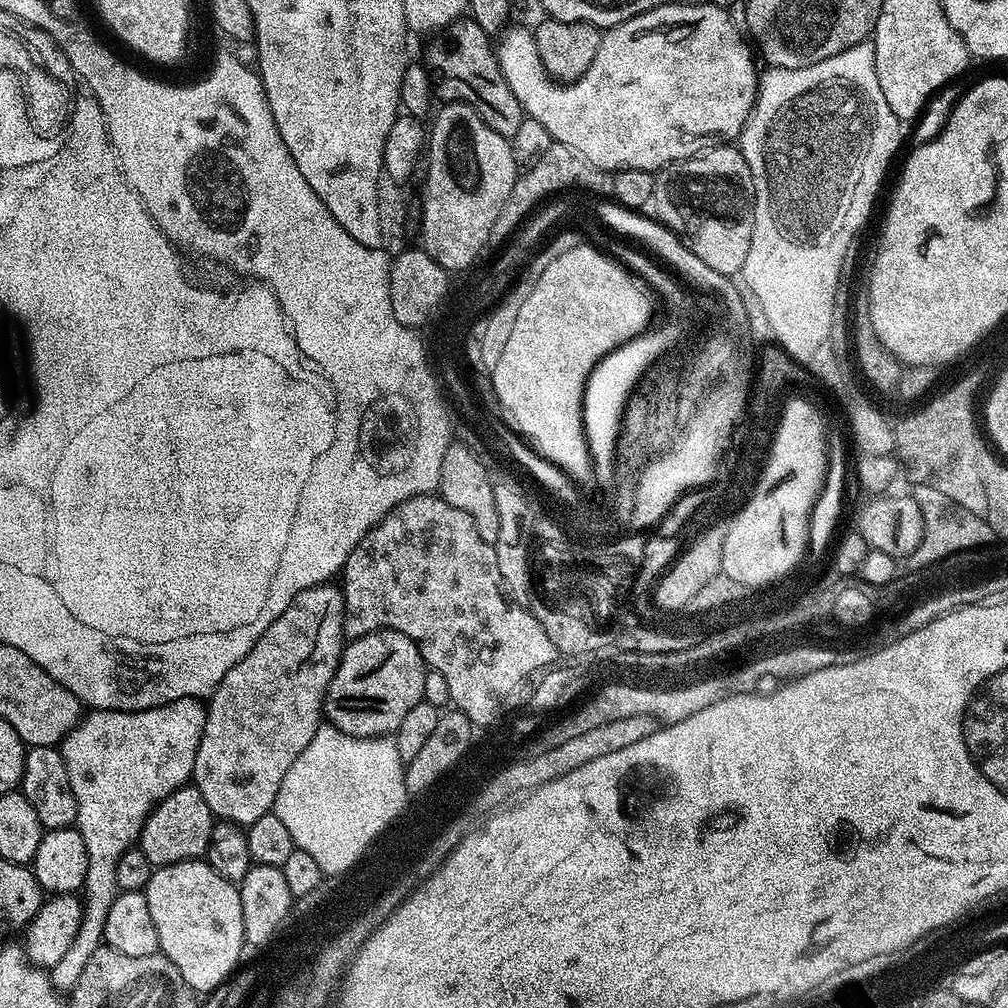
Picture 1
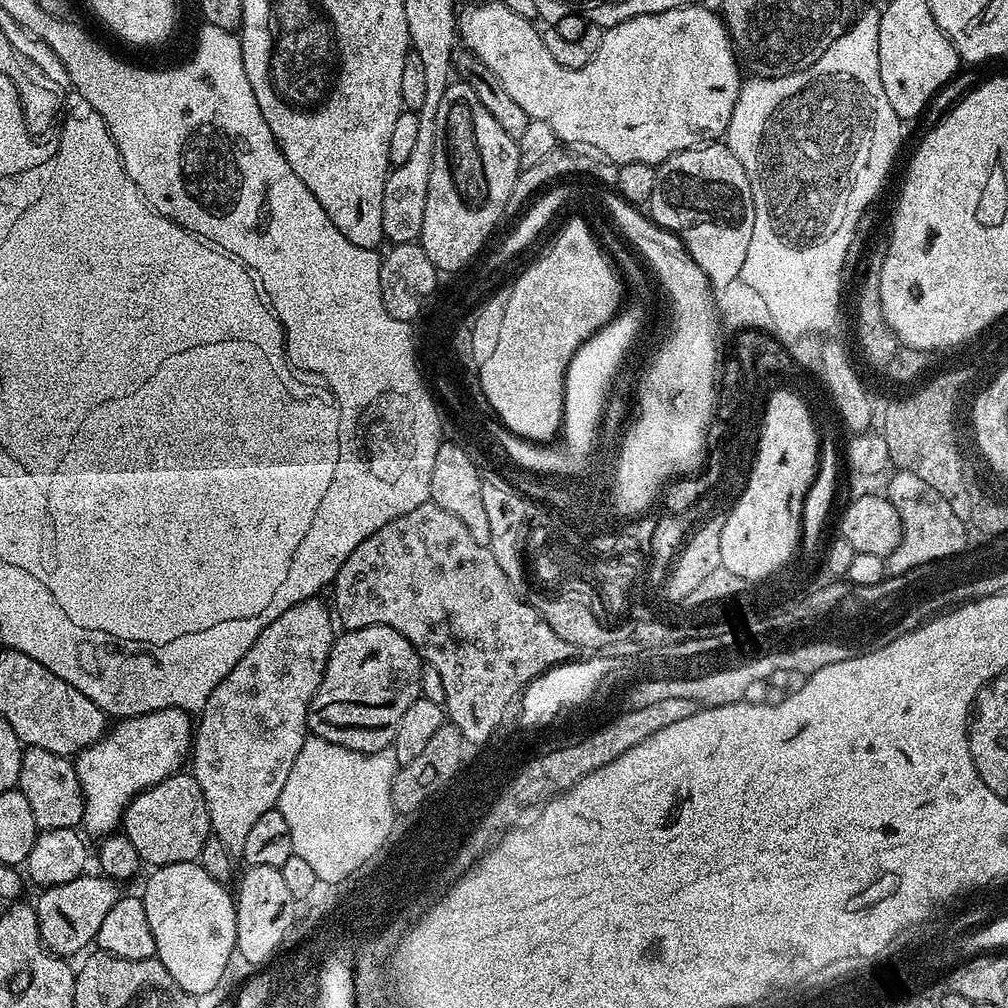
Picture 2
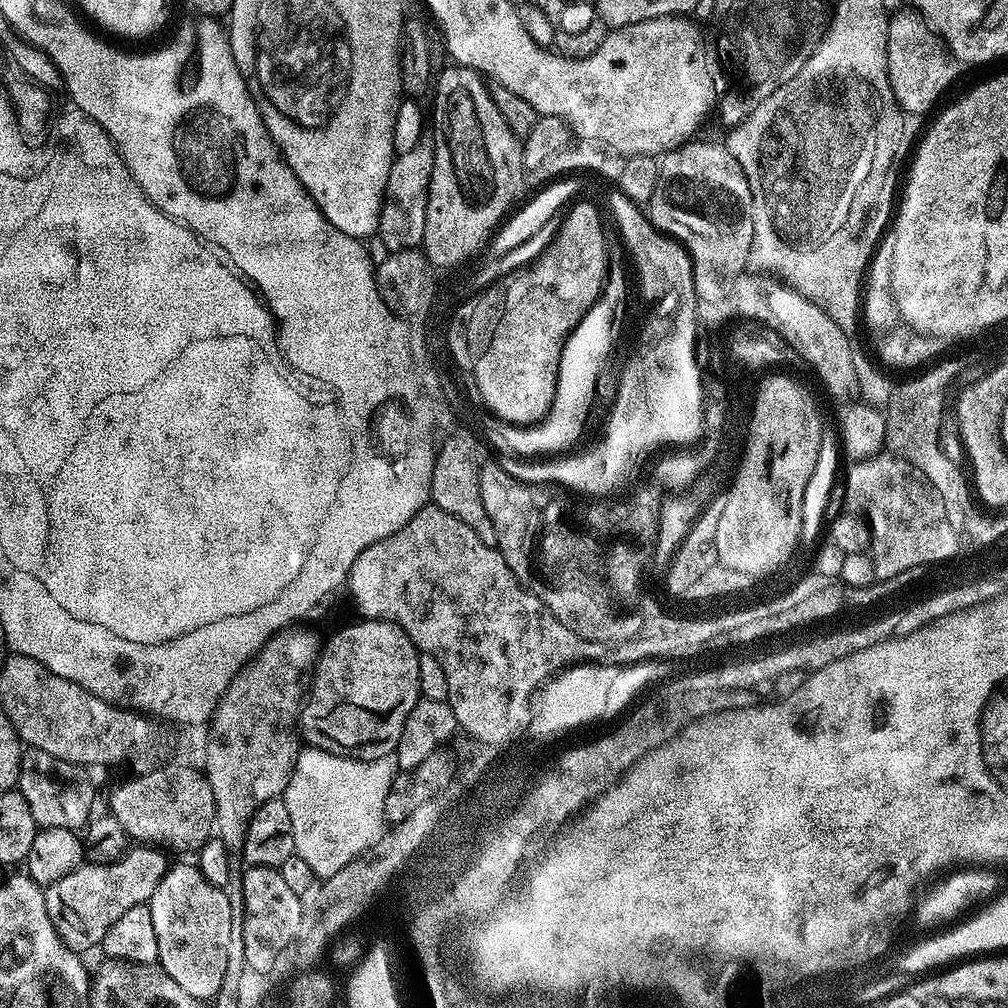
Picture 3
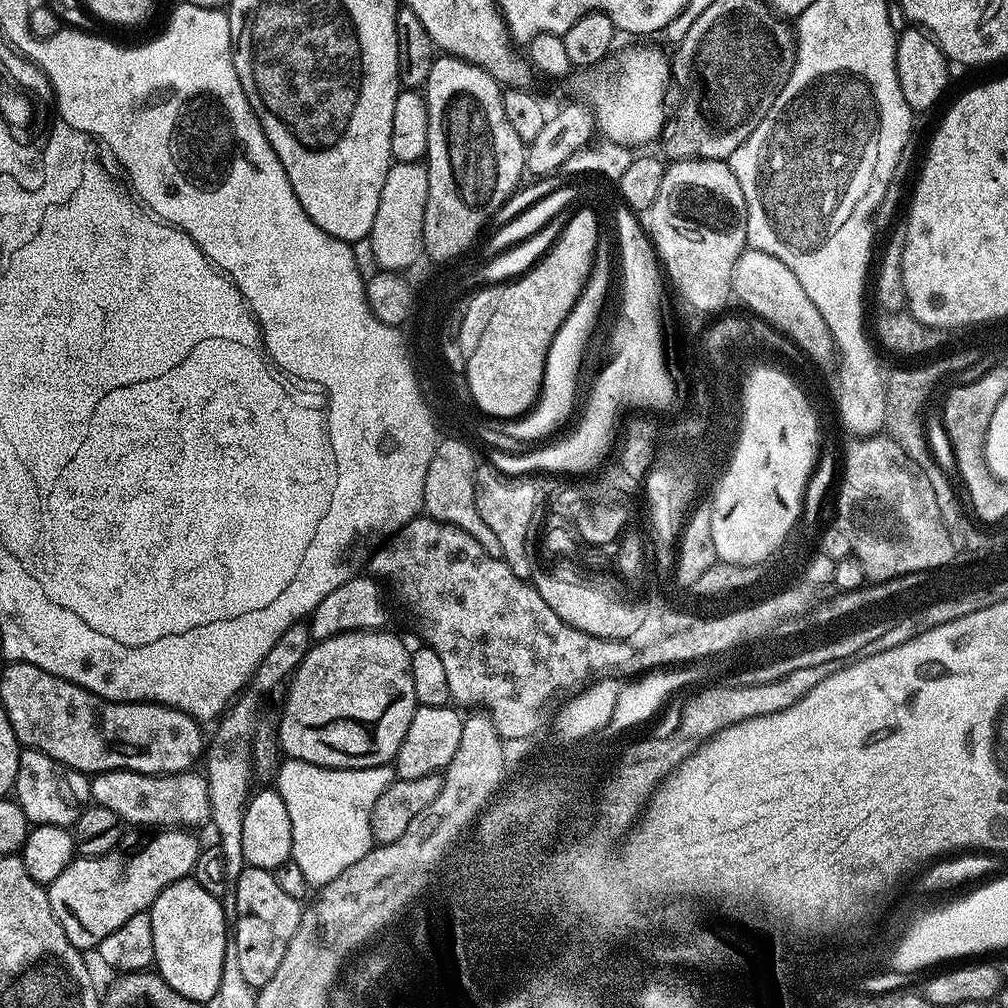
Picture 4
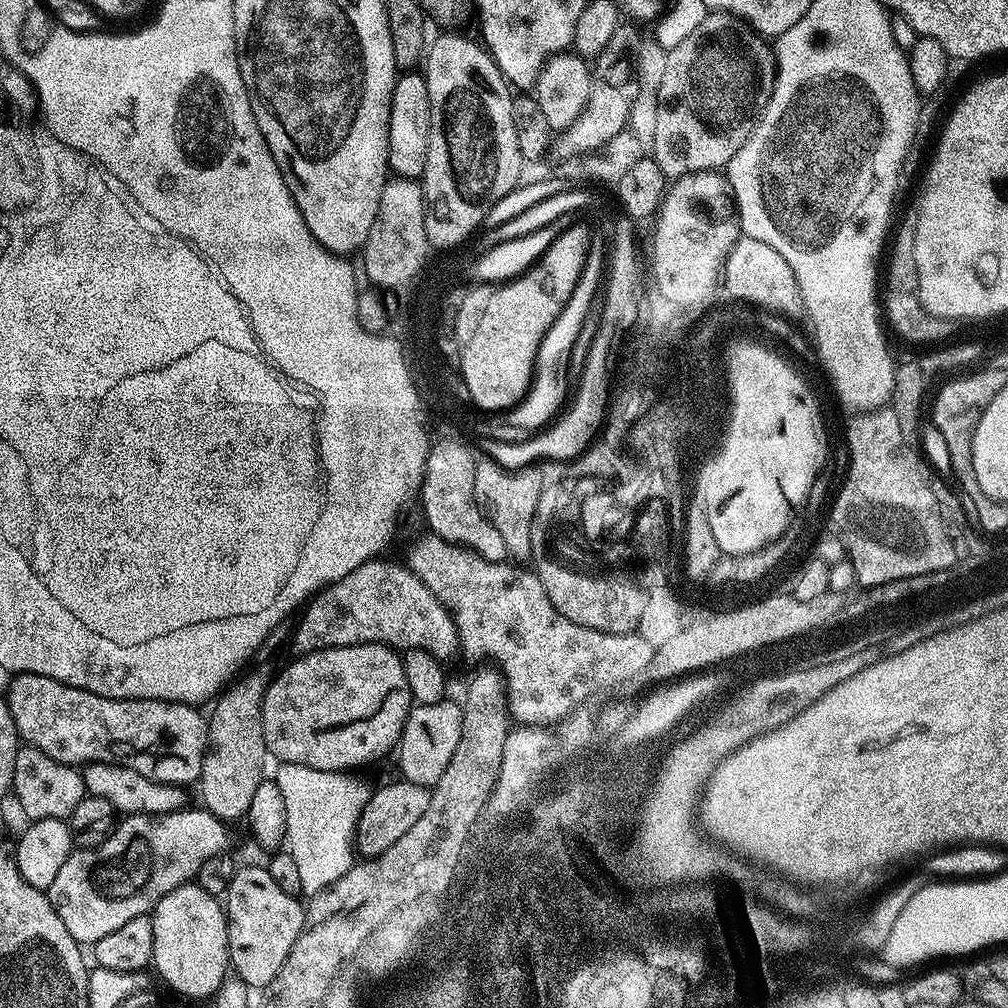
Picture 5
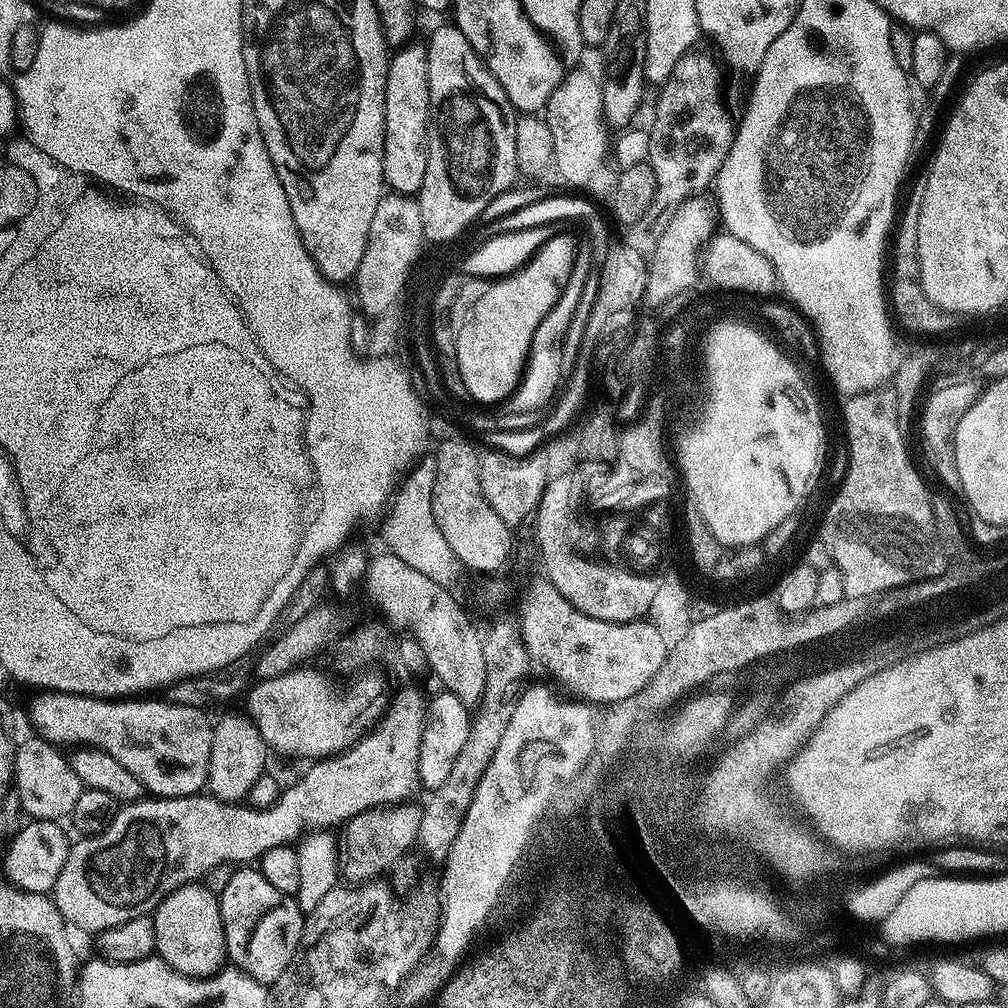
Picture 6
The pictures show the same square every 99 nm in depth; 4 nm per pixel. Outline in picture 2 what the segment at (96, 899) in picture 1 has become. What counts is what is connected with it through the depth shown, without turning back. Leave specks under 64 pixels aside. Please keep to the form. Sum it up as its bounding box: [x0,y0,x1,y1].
[74,708,194,838]

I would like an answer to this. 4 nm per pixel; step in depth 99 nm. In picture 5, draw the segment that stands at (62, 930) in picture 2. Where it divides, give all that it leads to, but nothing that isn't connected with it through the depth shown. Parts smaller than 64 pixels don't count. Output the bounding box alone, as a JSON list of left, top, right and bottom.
[46,806,229,944]

